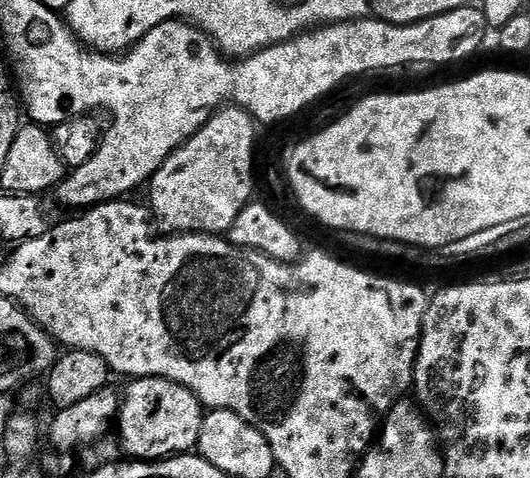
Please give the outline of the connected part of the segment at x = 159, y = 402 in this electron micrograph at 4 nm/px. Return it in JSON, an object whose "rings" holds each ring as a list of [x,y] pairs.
{"rings":[[[142,377],[131,382],[132,385],[128,390],[123,390],[122,400],[120,402],[120,415],[118,418],[118,429],[120,425],[120,445],[125,449],[129,458],[138,461],[163,461],[167,458],[177,455],[188,455],[193,452],[200,444],[200,432],[202,431],[202,423],[204,422],[205,406],[200,404],[200,401],[185,385],[179,385],[166,377]]]}

